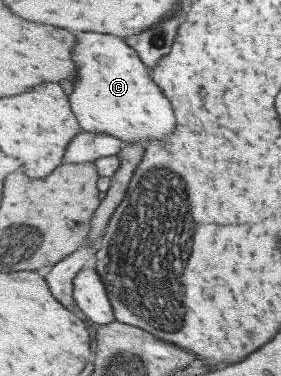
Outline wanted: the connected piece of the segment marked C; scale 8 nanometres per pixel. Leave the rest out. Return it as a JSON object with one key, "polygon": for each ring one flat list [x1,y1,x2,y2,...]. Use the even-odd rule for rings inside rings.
{"polygon":[[79,33,75,57,81,71,71,101,84,131,115,135,121,137,125,145,141,143,145,148,153,141,163,141,175,131,177,117,169,99,159,89,151,69,140,59,137,50,121,37]]}

